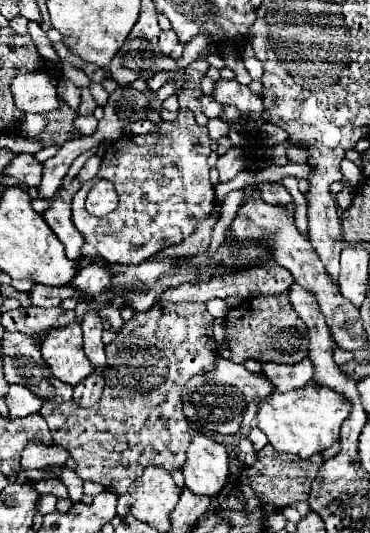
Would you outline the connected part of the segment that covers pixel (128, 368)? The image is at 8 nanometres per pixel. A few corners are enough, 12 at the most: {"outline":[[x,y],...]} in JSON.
{"outline":[[202,302],[134,314],[94,408],[46,400],[82,480],[180,470],[180,390],[216,362]]}

